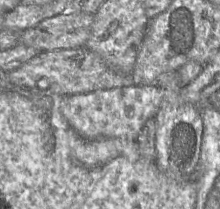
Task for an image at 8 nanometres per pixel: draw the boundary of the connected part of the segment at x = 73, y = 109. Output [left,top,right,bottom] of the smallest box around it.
[61,85,162,141]

